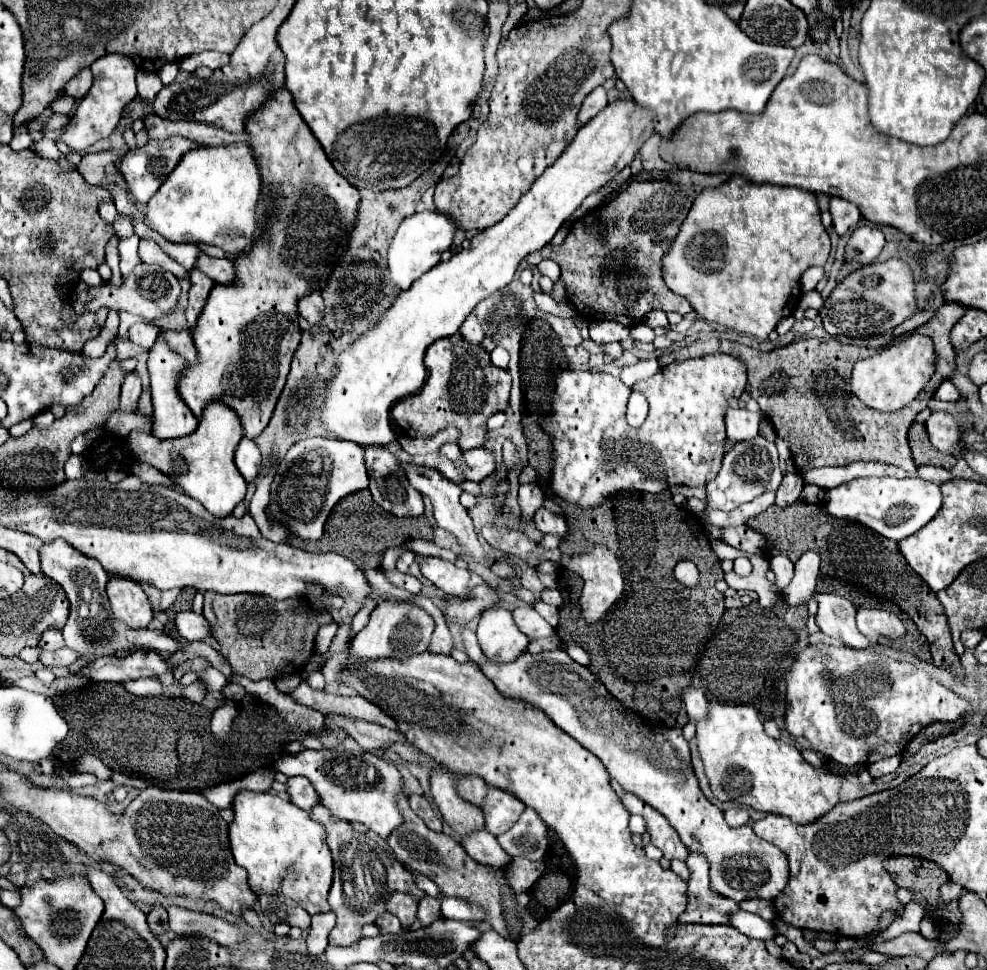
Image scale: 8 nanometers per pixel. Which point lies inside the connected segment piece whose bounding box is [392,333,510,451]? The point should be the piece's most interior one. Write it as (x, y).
(463, 388)

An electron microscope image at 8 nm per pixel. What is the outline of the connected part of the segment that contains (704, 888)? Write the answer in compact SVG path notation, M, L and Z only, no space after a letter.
M690 853L686 865L692 875L688 881L688 907L678 917L680 923L724 923L728 925L730 913L738 909L738 903L712 893L708 877L708 861L702 855Z

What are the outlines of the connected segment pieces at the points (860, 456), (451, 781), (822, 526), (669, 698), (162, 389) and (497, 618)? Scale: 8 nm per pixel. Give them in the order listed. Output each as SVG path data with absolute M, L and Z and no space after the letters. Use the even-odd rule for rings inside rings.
M944 303L928 325L916 329L916 333L928 335L934 341L936 371L916 401L894 413L870 409L852 393L850 375L854 363L860 359L858 345L840 343L836 339L798 339L786 347L758 351L736 343L736 357L748 365L746 389L750 397L758 401L768 417L772 417L778 437L790 443L792 459L800 473L806 473L812 467L850 465L854 461L880 461L904 471L914 471L916 463L908 445L908 429L916 415L928 407L936 385L948 379L956 369L956 353L948 333L964 311L966 309L958 303Z
M446 767L440 773L432 773L430 785L432 785L432 797L438 805L444 821L460 837L466 837L470 831L486 829L482 809L468 803L466 799L462 799L456 793L456 777L450 771L446 771Z
M796 501L784 511L772 505L762 515L750 519L748 525L760 529L762 535L766 537L764 553L768 557L780 551L782 555L788 555L792 561L796 561L802 553L812 549L822 559L822 567L820 567L822 575L844 579L844 581L848 579L856 585L862 583L864 587L870 587L874 591L872 595L876 595L877 598L894 601L904 613L910 615L910 619L920 629L920 633L928 639L934 665L950 667L958 679L964 679L964 669L960 665L958 655L954 653L950 627L942 603L938 601L936 593L920 579L920 575L906 563L906 559L902 557L894 541L880 537L878 533L862 527L860 523L840 521L830 517L824 503L810 505L806 501Z
M542 479L540 487L546 497L560 503L566 511L570 531L560 543L560 551L588 553L592 545L606 545L620 559L626 579L626 589L620 601L616 601L598 623L586 623L578 605L582 579L570 569L560 567L556 579L564 607L558 609L560 621L556 631L562 639L566 631L574 643L590 653L592 663L588 669L598 675L622 705L654 721L660 721L662 715L662 721L670 727L684 727L688 715L680 693L692 685L698 653L724 615L724 595L714 587L714 583L724 577L724 571L718 565L718 557L710 547L700 519L694 513L676 507L668 489L662 493L618 493L604 505L586 511L558 499ZM680 561L696 563L700 569L698 587L684 587L672 577L674 565Z
M158 337L154 347L150 349L148 357L148 373L150 373L150 387L152 387L152 403L154 403L154 429L152 433L158 439L170 439L170 437L184 437L190 435L198 427L198 419L192 411L188 411L188 405L184 405L180 393L178 393L178 379L186 371L188 361L180 357L180 353L172 353L168 349L168 343L164 337Z
M490 607L478 623L478 645L490 661L510 663L528 649L528 637L514 625L512 613L504 607Z

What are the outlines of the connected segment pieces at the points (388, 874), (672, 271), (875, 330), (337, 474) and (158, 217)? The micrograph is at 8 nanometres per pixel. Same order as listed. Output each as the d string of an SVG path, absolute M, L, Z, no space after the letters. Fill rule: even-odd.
M316 805L310 811L310 815L312 815L312 819L316 819L324 825L326 843L328 843L328 847L332 851L332 859L334 859L334 877L332 877L332 887L328 891L328 903L338 919L336 919L336 927L328 935L330 945L348 947L348 945L354 945L356 941L360 941L362 925L374 923L376 917L386 911L386 907L384 907L386 893L402 891L402 893L412 893L416 899L422 899L426 895L422 889L418 889L416 879L406 869L406 865L396 861L396 857L390 851L380 847L366 833L356 831L346 821L334 819L328 813L328 809L324 809L322 805Z
M736 175L724 185L706 189L696 197L678 237L662 257L662 277L674 293L690 301L692 309L702 319L764 341L780 319L794 313L800 301L800 273L812 265L824 265L828 255L830 237L820 223L820 209L810 191L798 187L758 185Z
M900 259L872 263L844 277L820 309L822 325L828 335L838 337L872 337L894 329L916 311L912 271Z
M308 437L288 449L278 465L272 483L270 515L286 525L292 535L302 539L320 539L324 523L332 507L354 491L368 489L368 471L364 463L364 447L352 441Z
M248 145L192 149L180 159L176 169L168 175L168 179L160 185L156 195L150 199L146 221L150 229L158 231L168 241L174 241L174 243L204 241L208 245L216 245L224 249L228 255L238 255L238 253L244 253L252 243L254 213L256 213L260 189L262 189L260 173Z

